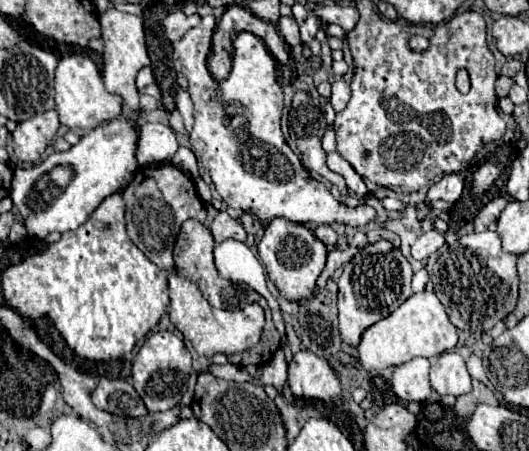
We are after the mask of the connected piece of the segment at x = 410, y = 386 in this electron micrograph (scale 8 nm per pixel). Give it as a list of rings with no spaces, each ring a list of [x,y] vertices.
[[[416,357],[408,363],[394,367],[392,389],[402,401],[426,401],[432,393],[430,381],[430,361],[426,357]]]

